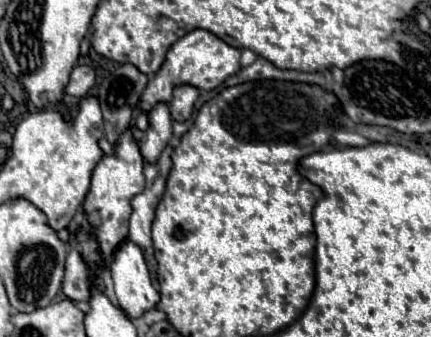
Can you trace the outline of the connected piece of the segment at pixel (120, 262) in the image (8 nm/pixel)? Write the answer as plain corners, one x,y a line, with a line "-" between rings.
124,240
116,248
112,258
114,262
110,264
110,272
114,278
120,308
130,318
136,318
142,312
154,308
160,294
152,286
150,270
146,266
140,246
136,246
132,240

